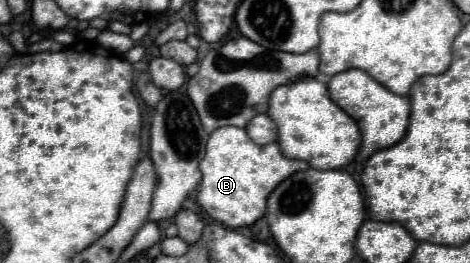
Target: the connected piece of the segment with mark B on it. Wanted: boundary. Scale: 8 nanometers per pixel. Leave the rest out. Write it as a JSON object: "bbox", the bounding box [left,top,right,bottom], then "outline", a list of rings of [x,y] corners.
{"bbox":[197,127,309,229],"outline":[[[219,127],[209,135],[207,153],[199,167],[203,179],[197,193],[197,203],[219,223],[237,229],[249,227],[261,219],[267,209],[267,197],[277,183],[297,171],[305,171],[309,165],[305,161],[287,159],[281,155],[277,143],[255,145],[241,127]]]}

